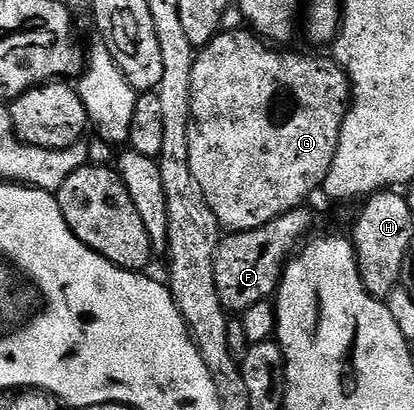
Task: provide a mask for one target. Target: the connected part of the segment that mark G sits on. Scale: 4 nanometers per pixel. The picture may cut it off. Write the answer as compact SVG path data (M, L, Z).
M222 30L205 48L196 53L197 61L191 76L191 131L189 133L189 161L195 180L203 190L215 218L221 223L222 229L230 233L255 230L291 210L302 207L305 199L313 191L320 189L331 170L331 162L335 162L335 154L339 150L339 138L343 130L343 122L349 113L351 103L351 85L349 75L337 63L336 59L325 56L308 56L305 52L280 52L280 47L266 42L252 30L246 32L228 32Z

